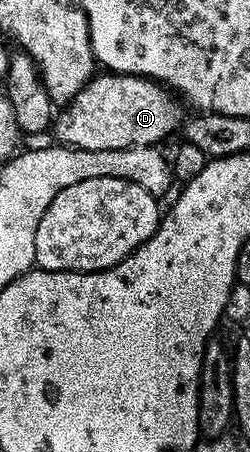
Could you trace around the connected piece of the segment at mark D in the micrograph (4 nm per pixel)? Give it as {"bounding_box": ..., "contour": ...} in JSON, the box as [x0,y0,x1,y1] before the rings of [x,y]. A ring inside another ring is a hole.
{"bounding_box":[56,75,183,152],"contour":[[[98,75],[75,101],[61,110],[56,121],[57,140],[69,149],[88,152],[158,147],[183,128],[181,107],[157,82],[142,77]]]}

